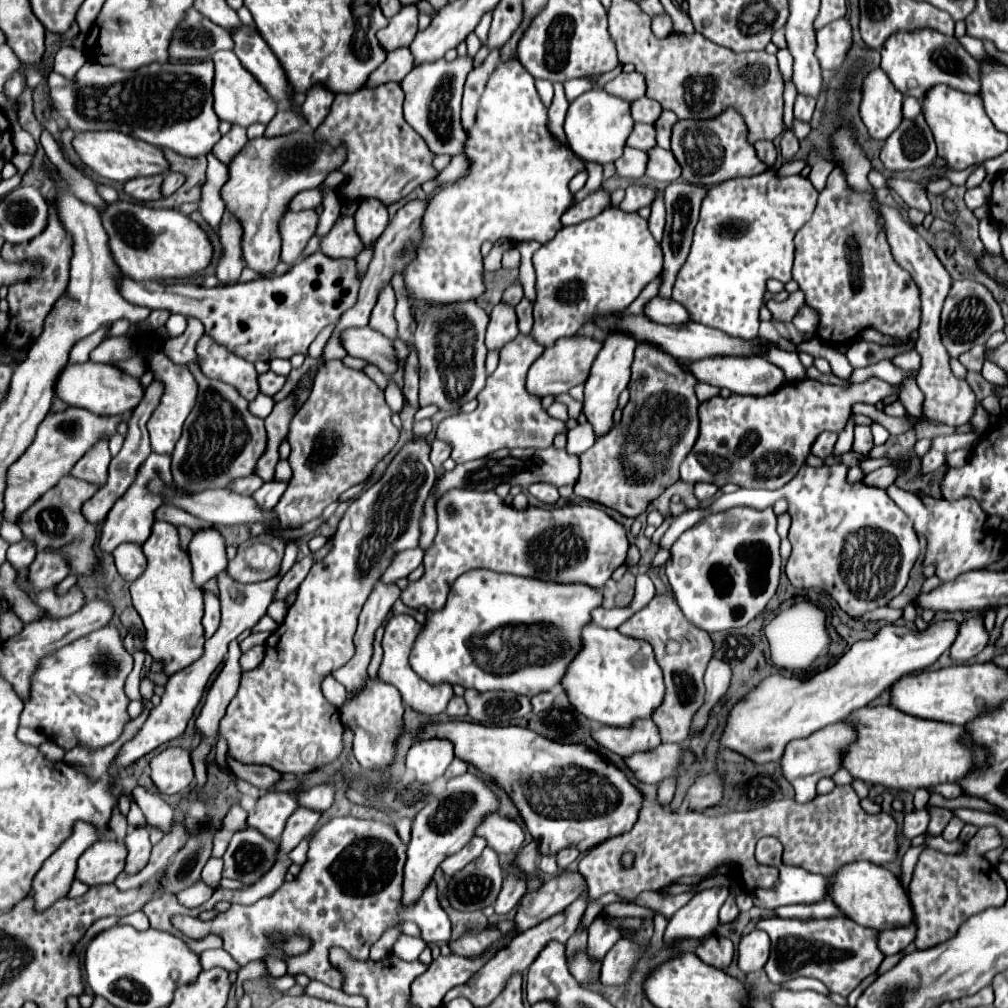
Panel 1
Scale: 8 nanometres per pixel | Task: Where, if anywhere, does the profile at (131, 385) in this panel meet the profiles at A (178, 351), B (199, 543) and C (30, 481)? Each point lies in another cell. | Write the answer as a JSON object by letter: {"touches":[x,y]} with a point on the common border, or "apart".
{"A":"apart","B":"apart","C":{"touches":[96,413]}}

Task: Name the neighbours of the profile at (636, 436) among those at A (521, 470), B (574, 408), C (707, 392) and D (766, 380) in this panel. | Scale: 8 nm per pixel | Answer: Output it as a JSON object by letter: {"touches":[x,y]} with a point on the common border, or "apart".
{"A":{"touches":[579,470]},"B":"apart","C":{"touches":[696,393]},"D":{"touches":[693,372]}}

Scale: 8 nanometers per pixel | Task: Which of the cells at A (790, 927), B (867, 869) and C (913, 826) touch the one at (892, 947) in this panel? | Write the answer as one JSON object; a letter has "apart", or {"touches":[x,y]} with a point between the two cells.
{"A":{"touches":[878,945]},"B":{"touches":[895,928]},"C":"apart"}

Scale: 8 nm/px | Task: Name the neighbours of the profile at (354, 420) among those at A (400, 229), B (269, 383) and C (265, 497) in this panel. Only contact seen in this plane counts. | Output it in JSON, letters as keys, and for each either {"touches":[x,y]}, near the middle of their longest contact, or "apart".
{"A":{"touches":[329,361]},"B":"apart","C":{"touches":[281,496]}}

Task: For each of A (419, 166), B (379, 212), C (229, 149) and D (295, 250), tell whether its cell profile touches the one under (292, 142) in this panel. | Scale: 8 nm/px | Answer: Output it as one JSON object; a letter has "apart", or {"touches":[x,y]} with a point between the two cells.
{"A":{"touches":[333,146]},"B":"apart","C":{"touches":[238,151]},"D":{"touches":[280,235]}}

